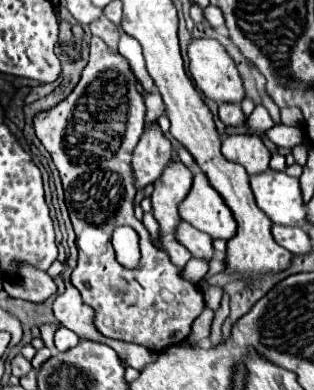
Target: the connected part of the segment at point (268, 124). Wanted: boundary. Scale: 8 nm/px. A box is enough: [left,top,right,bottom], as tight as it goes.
[248,105,274,131]

